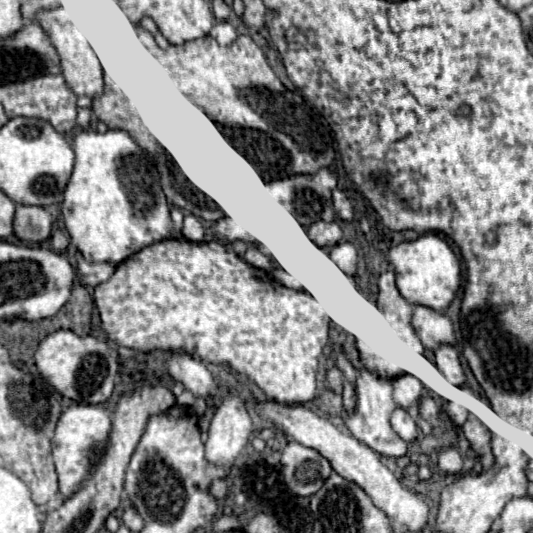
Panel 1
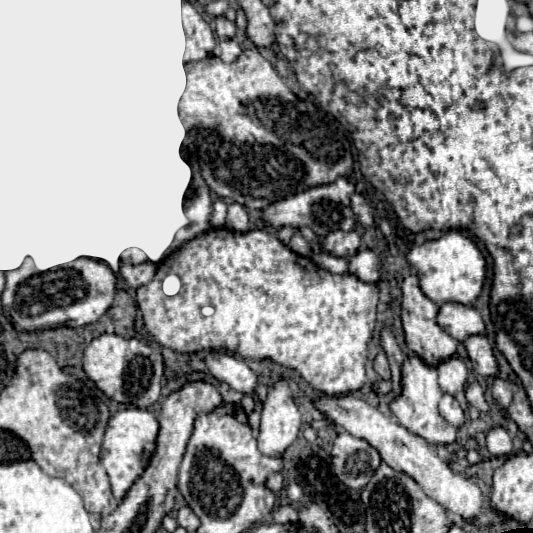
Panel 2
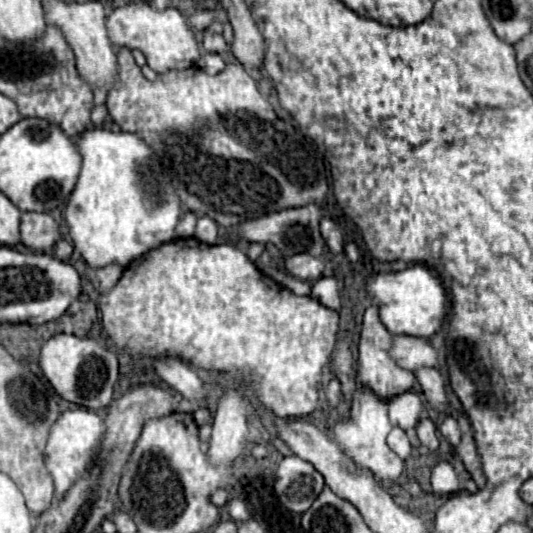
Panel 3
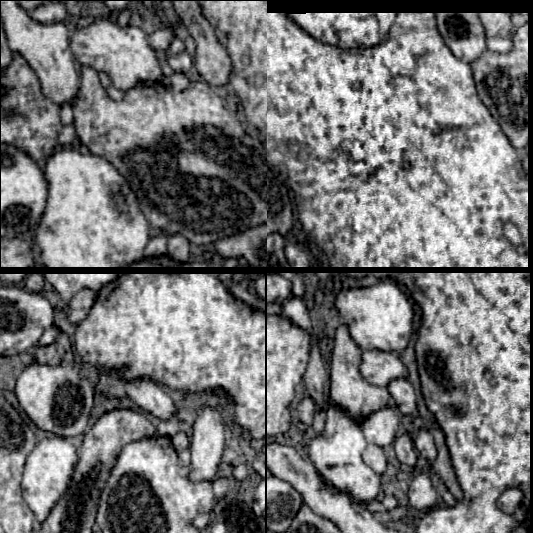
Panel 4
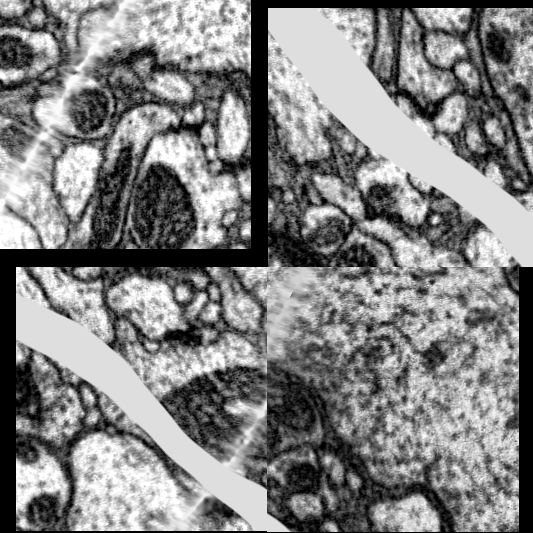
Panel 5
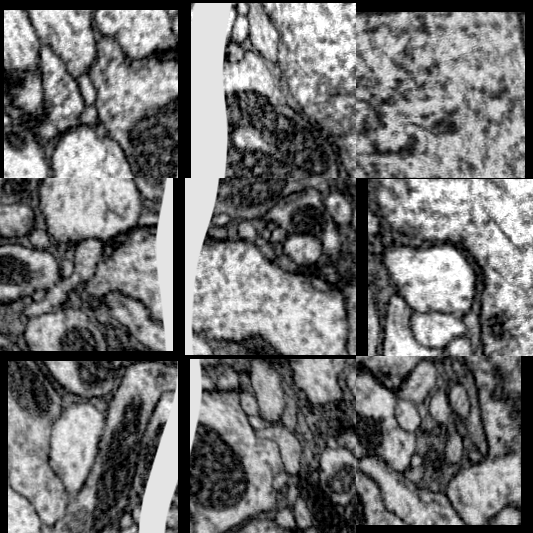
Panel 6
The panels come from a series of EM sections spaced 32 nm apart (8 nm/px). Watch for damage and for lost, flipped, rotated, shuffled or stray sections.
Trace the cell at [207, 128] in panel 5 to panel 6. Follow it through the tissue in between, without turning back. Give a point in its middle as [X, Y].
[251, 406]

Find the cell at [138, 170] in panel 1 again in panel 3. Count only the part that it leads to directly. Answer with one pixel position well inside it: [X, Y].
[124, 205]

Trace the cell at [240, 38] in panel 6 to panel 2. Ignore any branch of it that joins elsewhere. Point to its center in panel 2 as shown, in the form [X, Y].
[229, 30]

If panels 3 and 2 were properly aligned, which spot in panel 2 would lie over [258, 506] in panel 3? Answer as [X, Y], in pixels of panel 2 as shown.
[315, 486]

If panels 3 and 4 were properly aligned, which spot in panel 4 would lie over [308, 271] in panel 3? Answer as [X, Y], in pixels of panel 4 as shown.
[279, 291]

